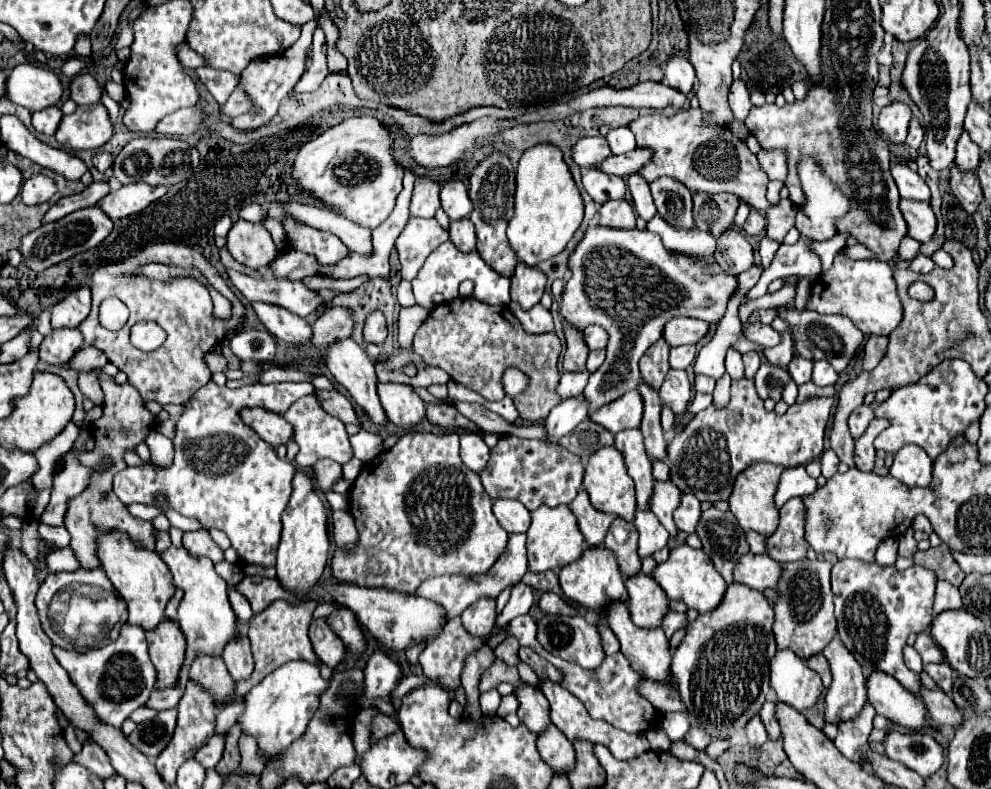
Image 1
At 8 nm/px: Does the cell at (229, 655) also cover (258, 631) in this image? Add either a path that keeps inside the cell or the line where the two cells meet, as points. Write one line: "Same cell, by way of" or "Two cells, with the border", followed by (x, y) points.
Two cells, with the border (239, 682), (245, 682), (246, 680), (249, 680), (254, 671), (254, 659), (250, 648), (250, 640), (248, 638), (248, 634), (246, 631)

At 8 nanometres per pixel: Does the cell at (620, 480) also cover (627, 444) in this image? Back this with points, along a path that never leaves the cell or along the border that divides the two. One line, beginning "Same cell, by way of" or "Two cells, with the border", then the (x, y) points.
Two cells, with the border (614, 446), (616, 450), (620, 451), (620, 454), (623, 454), (628, 474), (631, 476), (632, 482), (634, 482), (636, 510)

